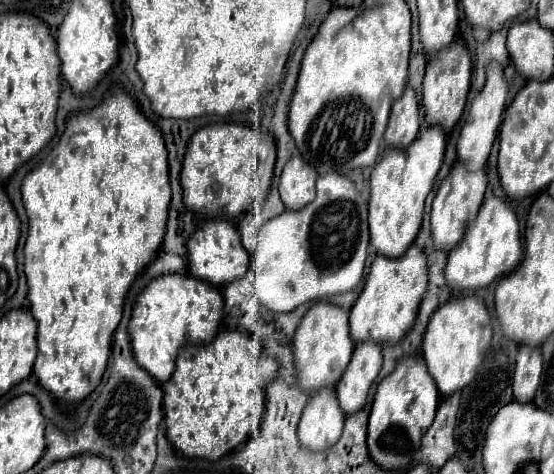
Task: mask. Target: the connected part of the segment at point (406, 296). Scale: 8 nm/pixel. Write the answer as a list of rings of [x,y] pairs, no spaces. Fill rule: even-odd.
[[[415,244],[399,258],[385,258],[385,256],[377,256],[373,260],[373,266],[371,266],[371,272],[365,280],[365,288],[363,292],[359,294],[357,302],[353,304],[351,308],[351,318],[349,318],[349,324],[351,324],[351,338],[355,342],[387,342],[387,344],[397,344],[415,324],[415,318],[417,318],[417,310],[419,310],[419,304],[421,304],[421,298],[427,290],[427,256],[421,248],[417,248]]]

